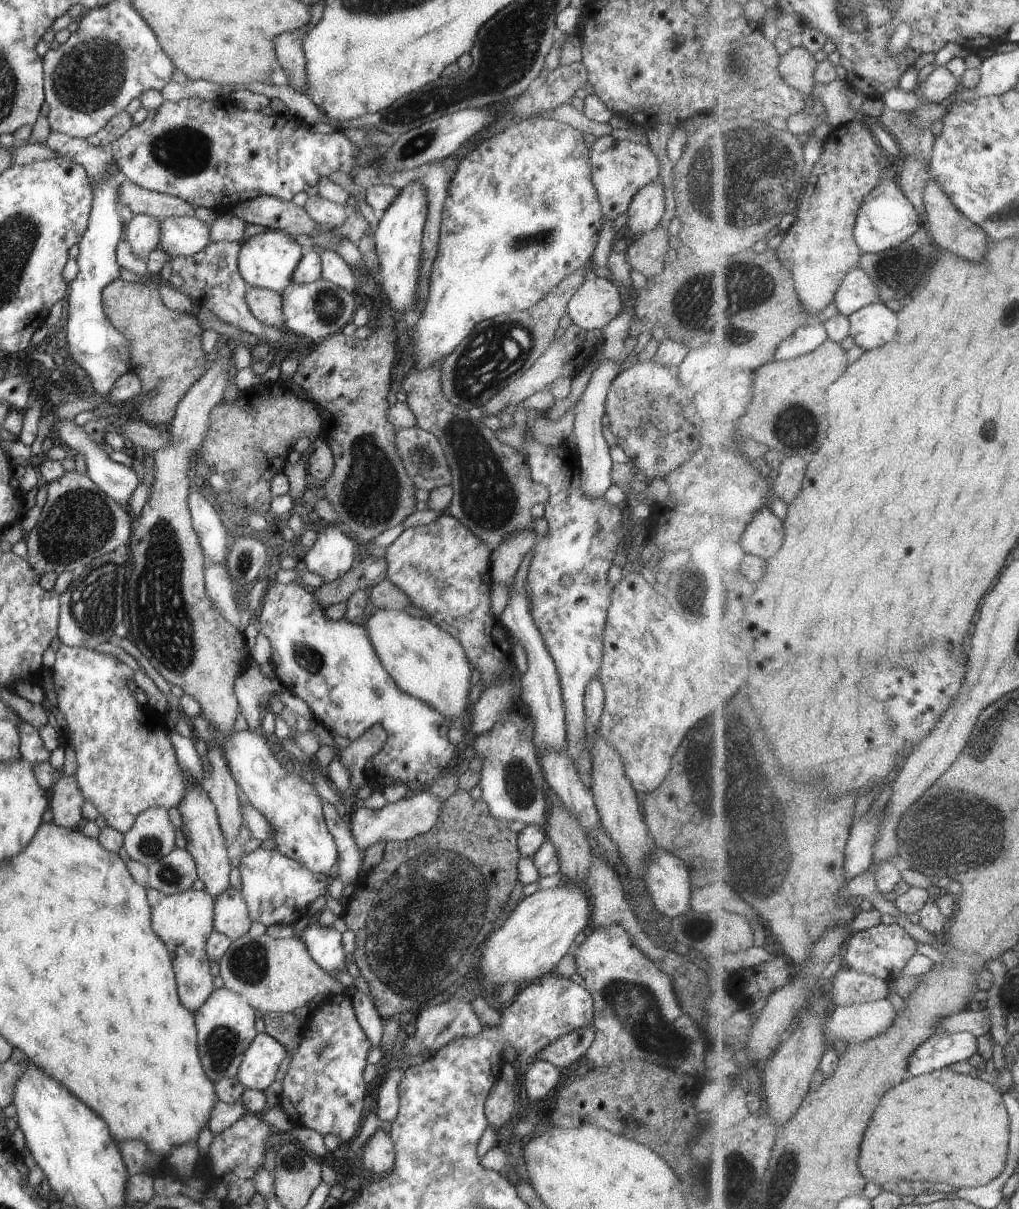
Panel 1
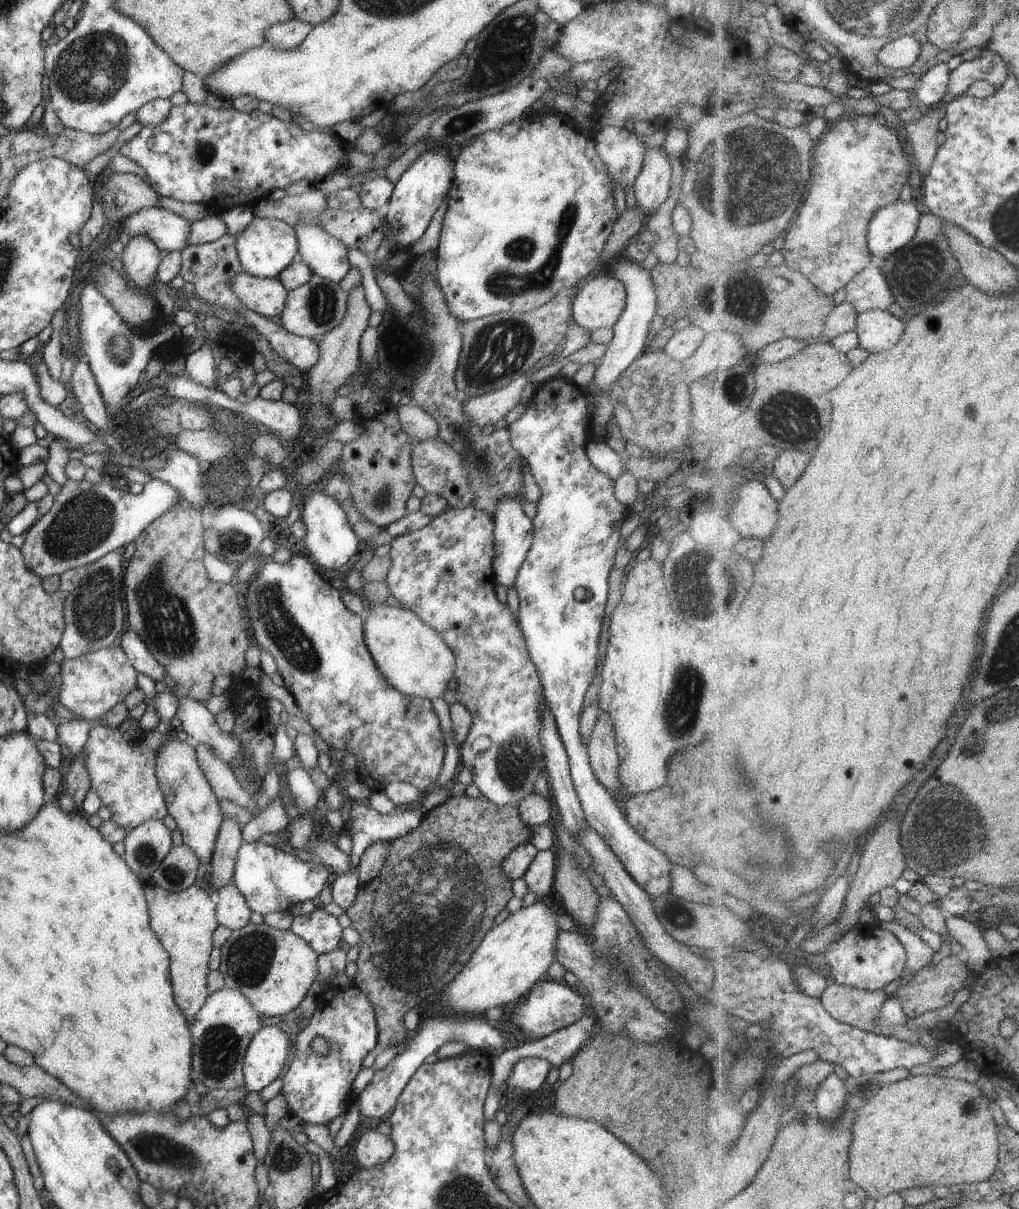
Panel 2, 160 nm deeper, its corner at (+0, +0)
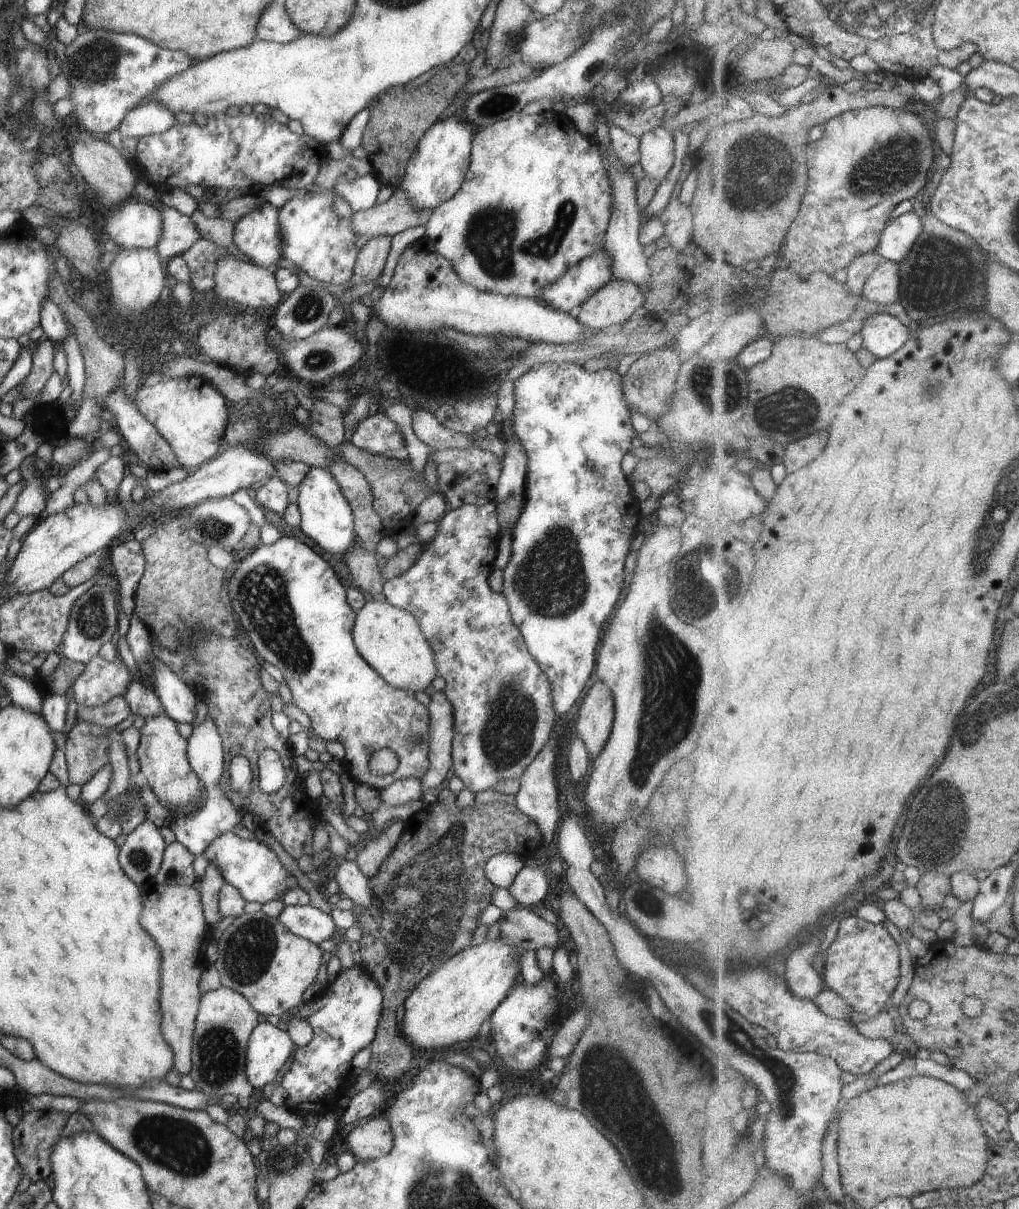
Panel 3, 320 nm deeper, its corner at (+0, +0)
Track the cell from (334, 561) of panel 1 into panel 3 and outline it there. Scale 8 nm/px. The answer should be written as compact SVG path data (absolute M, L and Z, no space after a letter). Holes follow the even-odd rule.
M309 467L305 476L298 484L296 505L300 512L298 527L329 554L343 554L351 544L356 542L352 512L345 497L341 494L339 485L332 474L325 468Z

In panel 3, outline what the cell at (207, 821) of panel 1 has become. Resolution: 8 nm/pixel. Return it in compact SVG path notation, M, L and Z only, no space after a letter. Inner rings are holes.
M164 712L140 719L140 735L135 754L140 764L139 778L151 788L158 802L169 812L175 811L178 816L189 818L202 806L203 790L197 775L189 766L186 740L177 733L175 724Z

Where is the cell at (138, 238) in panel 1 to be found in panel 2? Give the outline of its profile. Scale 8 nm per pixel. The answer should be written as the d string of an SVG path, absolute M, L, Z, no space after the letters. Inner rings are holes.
M144 235L131 237L120 254L126 282L135 289L152 293L151 284L154 282L157 265L164 257L164 253Z

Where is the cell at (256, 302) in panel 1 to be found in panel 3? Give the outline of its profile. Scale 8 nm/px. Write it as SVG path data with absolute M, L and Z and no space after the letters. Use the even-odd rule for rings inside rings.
M221 255L214 264L214 283L212 286L216 296L221 296L230 304L244 311L259 312L262 308L275 306L284 296L277 288L274 274L265 267L245 262L229 255Z

